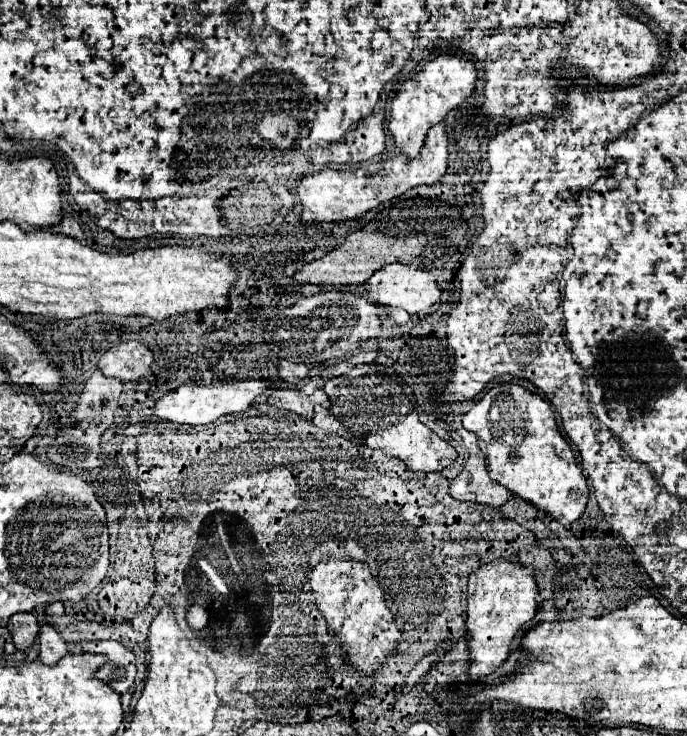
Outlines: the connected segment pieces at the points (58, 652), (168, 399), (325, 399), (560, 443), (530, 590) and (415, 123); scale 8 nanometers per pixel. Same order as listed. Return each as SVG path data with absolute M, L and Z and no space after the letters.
M36 609L34 617L40 625L40 661L46 665L56 665L60 657L68 653L66 641L60 637L60 633L48 623L48 613L44 609Z
M248 379L248 381L238 381L232 385L180 385L174 391L164 393L156 405L154 405L154 415L164 419L164 421L172 421L172 423L188 423L188 425L206 425L212 423L216 419L220 419L222 415L230 415L230 413L242 413L250 407L250 403L254 401L254 397L258 397L260 393L264 393L270 385L262 379Z
M276 388L268 398L268 402L278 409L298 413L304 419L312 419L316 405L324 409L329 409L331 405L329 397L322 388L316 389L310 396L302 395L302 391L298 389Z
M498 383L486 391L484 397L476 401L476 405L472 405L472 409L462 417L462 425L478 435L478 445L486 455L488 471L494 481L500 481L508 491L550 513L564 527L570 527L584 513L588 503L586 477L582 475L568 441L558 431L550 405L540 395L530 393L518 383Z
M496 559L478 567L468 577L468 619L466 631L470 633L470 679L478 681L490 675L498 665L508 659L512 639L518 631L532 621L538 609L538 585L532 565L520 565L510 559Z
M440 55L430 61L422 71L418 71L410 81L402 85L398 95L392 99L392 111L388 121L388 131L394 139L394 145L406 155L416 157L426 131L440 123L452 109L456 109L472 93L476 81L476 67L466 57L458 55Z

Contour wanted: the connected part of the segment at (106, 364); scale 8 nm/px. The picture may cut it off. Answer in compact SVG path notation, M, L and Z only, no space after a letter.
M126 341L114 345L106 351L98 363L106 377L116 377L120 381L138 381L152 367L152 351L138 341Z

